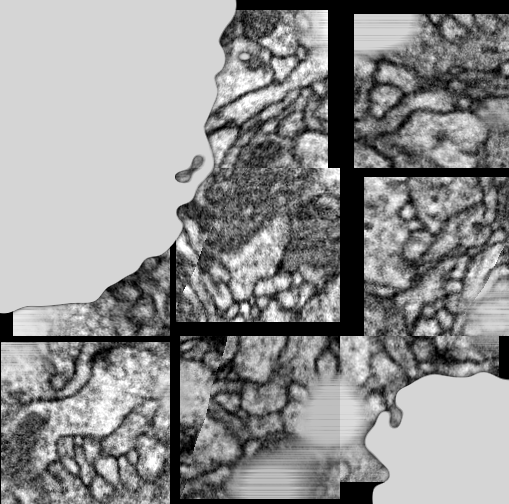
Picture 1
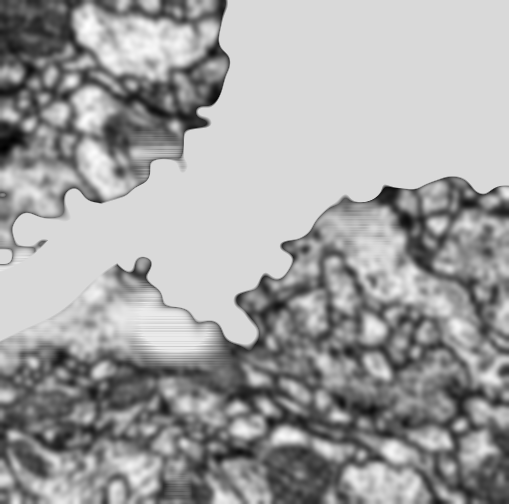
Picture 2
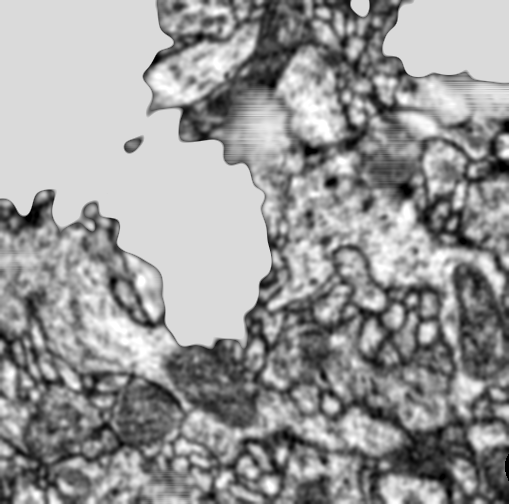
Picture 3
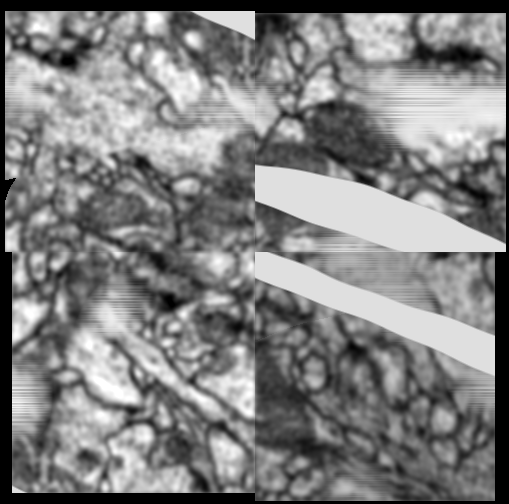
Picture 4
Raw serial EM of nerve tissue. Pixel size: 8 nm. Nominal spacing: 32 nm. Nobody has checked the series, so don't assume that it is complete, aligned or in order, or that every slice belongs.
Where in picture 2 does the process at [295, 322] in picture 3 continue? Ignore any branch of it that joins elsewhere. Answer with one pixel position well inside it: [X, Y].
[335, 365]

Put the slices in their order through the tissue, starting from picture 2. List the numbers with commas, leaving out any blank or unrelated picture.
2, 4, 1, 3

